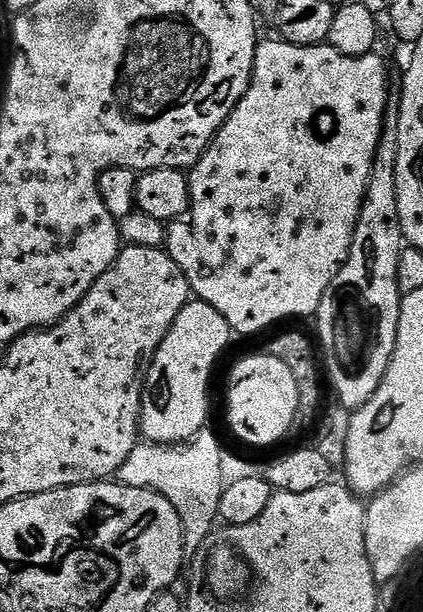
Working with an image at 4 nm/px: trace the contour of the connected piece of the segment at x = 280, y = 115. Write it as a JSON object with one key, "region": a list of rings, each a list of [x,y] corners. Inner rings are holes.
{"region":[[[280,38],[272,39],[262,39],[258,43],[249,89],[243,94],[235,110],[231,110],[231,114],[210,142],[207,151],[188,173],[189,228],[185,222],[177,222],[167,232],[167,251],[179,266],[179,270],[183,270],[192,295],[202,300],[204,304],[210,304],[215,310],[219,310],[219,314],[223,314],[223,318],[229,323],[230,329],[234,333],[242,332],[245,336],[253,336],[256,332],[287,319],[288,316],[312,317],[316,313],[327,286],[331,286],[335,274],[339,274],[339,270],[349,256],[359,210],[365,201],[371,162],[375,158],[375,150],[386,127],[385,107],[389,104],[389,72],[377,54],[344,56],[339,54],[339,50],[329,47],[328,43],[299,46],[288,44],[286,40]]]}

